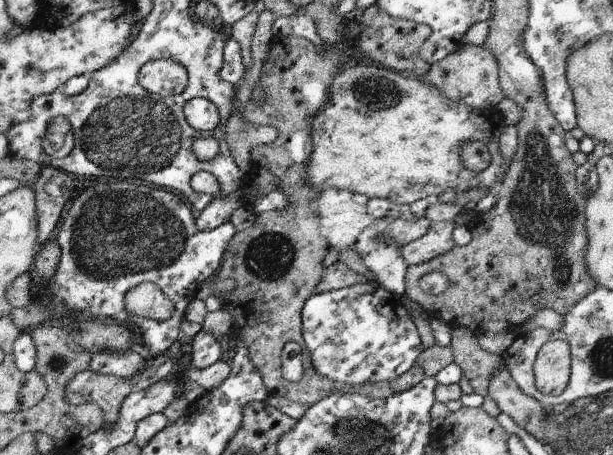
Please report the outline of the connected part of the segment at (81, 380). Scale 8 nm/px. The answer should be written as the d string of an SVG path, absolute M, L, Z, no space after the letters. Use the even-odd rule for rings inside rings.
M91 369L75 375L67 387L65 396L71 405L95 402L103 411L103 425L101 429L113 427L113 423L119 419L119 409L127 395L130 395L135 381L131 379L119 379L113 375L101 375L93 373Z

